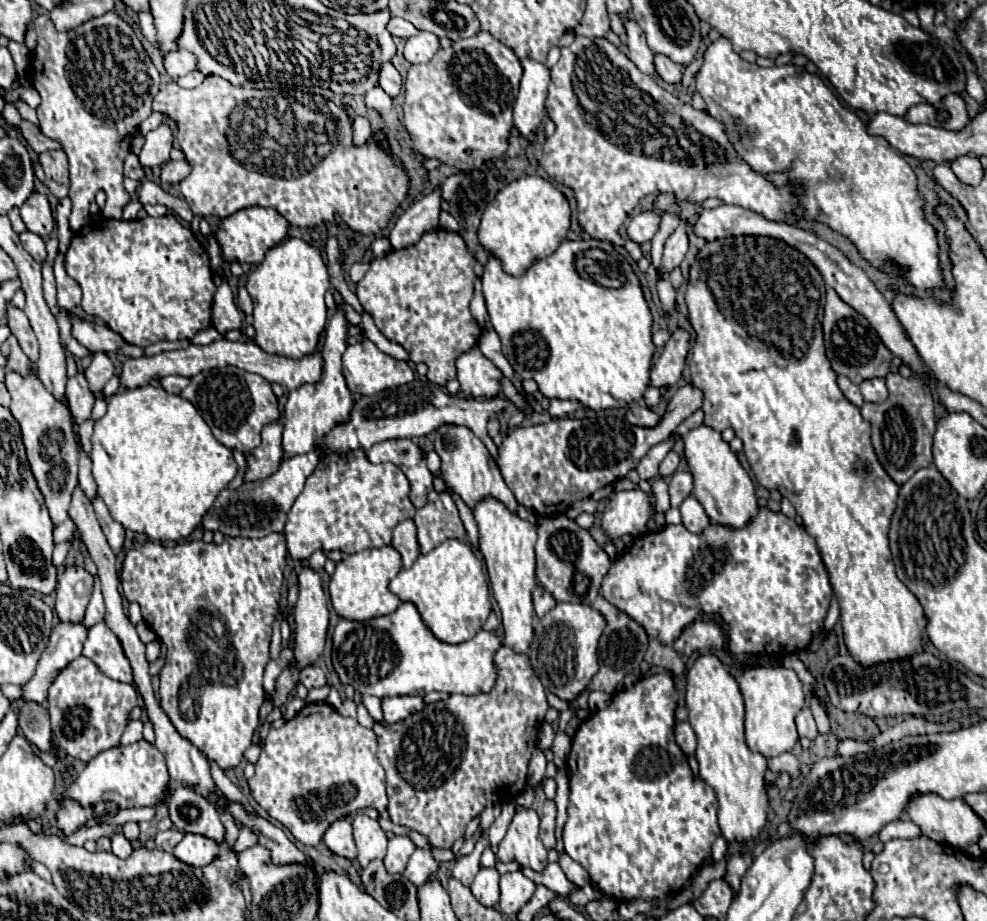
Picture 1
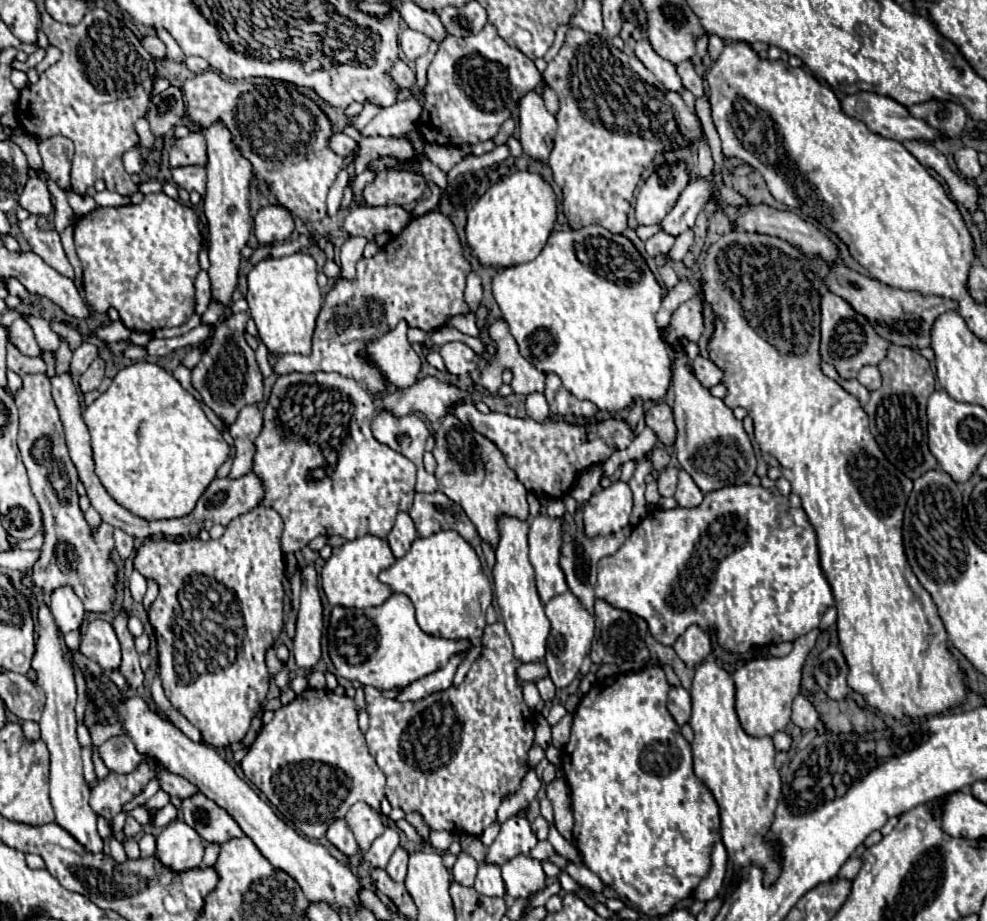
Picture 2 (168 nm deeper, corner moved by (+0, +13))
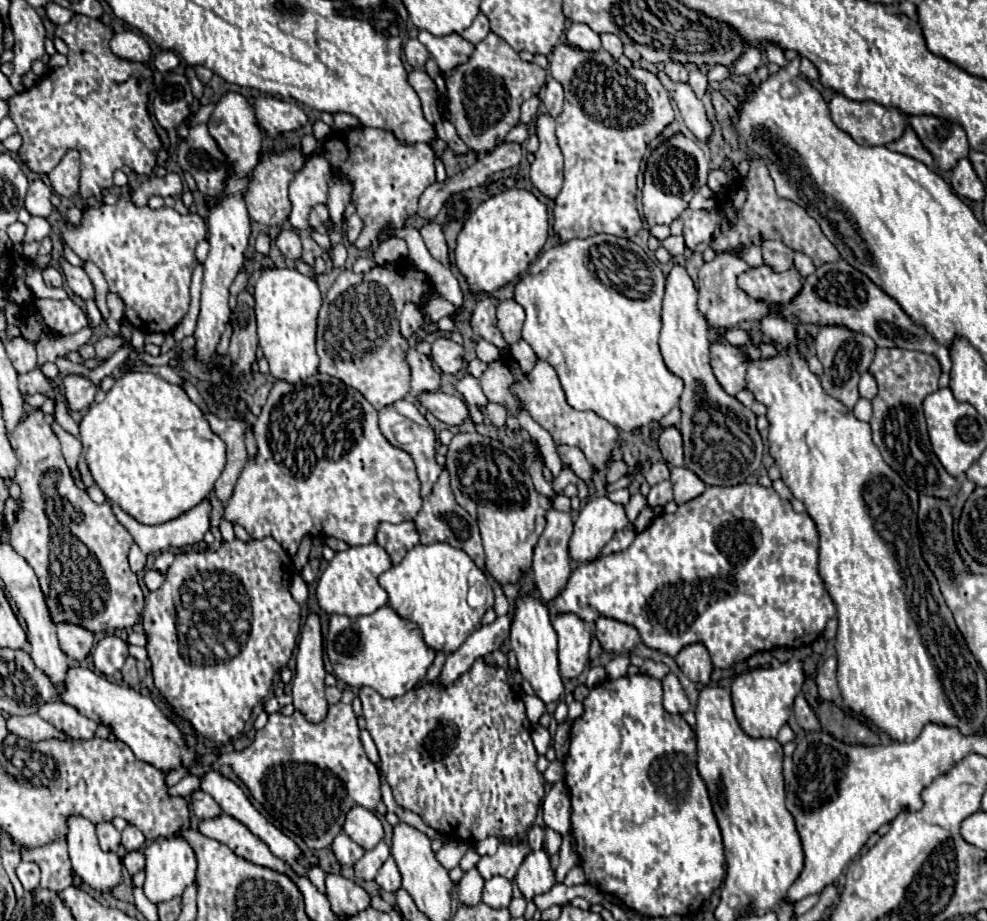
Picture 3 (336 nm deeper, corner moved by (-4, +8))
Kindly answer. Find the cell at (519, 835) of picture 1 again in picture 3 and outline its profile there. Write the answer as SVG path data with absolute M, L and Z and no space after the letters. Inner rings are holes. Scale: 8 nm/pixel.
M501 842L497 854L481 856L481 860L477 862L477 870L485 880L493 876L503 876L507 880L513 880L527 854L529 854L527 844Z

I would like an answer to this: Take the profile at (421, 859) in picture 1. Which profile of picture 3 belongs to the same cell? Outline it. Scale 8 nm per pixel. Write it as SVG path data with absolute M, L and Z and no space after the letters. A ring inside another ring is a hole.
M387 858L383 862L383 866L379 868L377 876L375 876L375 882L385 890L385 892L397 892L401 888L401 876L399 876L399 870L395 868L395 860Z

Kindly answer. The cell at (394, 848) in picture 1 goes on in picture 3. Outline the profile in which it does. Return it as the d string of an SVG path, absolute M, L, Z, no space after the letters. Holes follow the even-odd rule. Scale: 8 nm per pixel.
M379 842L373 850L367 850L365 856L353 866L355 876L361 880L373 880L375 872L379 870L379 864L383 864L383 860L389 858L389 848L385 842Z

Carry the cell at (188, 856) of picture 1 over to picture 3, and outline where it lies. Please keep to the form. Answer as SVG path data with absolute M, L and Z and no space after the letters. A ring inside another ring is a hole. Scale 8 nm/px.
M173 836L173 838L167 838L167 840L155 840L143 850L143 856L145 856L145 862L147 862L145 864L143 892L149 898L149 902L159 904L159 902L177 898L177 896L183 894L183 890L187 886L193 884L197 860L195 860L195 854L191 852L191 846L183 838Z

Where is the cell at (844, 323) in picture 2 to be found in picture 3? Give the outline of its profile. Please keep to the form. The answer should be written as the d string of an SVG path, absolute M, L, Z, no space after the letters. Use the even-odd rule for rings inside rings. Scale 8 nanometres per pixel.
M823 326L815 338L815 348L817 348L817 358L823 364L823 374L819 380L825 394L839 400L847 408L853 408L859 400L859 392L857 392L859 378L869 370L871 360L875 356L875 342L869 336L847 332L847 328Z

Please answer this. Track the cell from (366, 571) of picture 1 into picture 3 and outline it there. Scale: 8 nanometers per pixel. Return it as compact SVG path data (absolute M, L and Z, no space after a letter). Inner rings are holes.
M375 542L337 552L317 582L317 602L321 610L325 614L345 614L349 618L373 614L387 604L387 592L377 584L379 574L383 574L387 568L391 568L391 560L387 552Z

